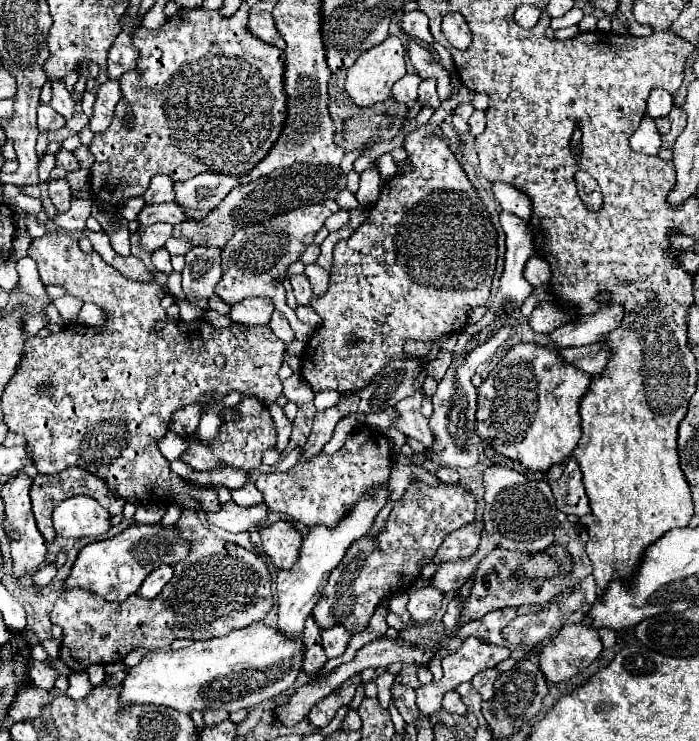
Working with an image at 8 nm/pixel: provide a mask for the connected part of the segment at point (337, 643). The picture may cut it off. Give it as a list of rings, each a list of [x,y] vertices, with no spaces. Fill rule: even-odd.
[[[334,626],[330,630],[322,630],[322,646],[324,646],[324,652],[328,658],[334,658],[334,656],[340,656],[346,646],[348,646],[348,640],[350,640],[350,632],[344,630],[342,626]]]

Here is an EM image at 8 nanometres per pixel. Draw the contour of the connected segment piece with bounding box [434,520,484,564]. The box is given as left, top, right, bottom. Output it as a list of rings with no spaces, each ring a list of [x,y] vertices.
[[[474,520],[470,526],[454,530],[452,534],[448,534],[442,542],[442,546],[438,548],[434,562],[436,564],[444,564],[444,562],[452,562],[452,560],[468,560],[468,556],[474,556],[478,544],[480,544],[480,536],[484,532],[484,522],[482,520]]]

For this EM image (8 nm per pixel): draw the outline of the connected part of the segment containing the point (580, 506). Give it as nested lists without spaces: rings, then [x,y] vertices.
[[[574,458],[566,462],[564,474],[560,480],[552,482],[552,492],[556,498],[556,506],[564,514],[574,514],[578,518],[590,514],[590,500],[586,496],[586,488],[582,484],[582,472]]]

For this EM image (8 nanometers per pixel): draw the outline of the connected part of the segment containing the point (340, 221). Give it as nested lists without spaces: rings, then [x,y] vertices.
[[[338,210],[338,212],[334,212],[334,214],[326,220],[324,226],[328,228],[328,232],[336,232],[336,230],[344,228],[348,222],[350,222],[350,214],[348,214],[346,210]]]

